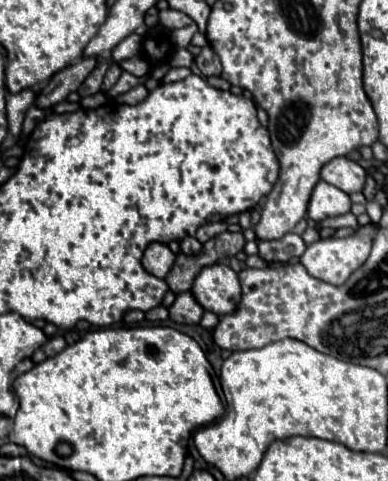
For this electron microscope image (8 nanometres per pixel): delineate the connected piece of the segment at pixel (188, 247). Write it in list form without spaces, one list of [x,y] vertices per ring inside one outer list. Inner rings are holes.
[[[186,236],[186,238],[180,242],[180,248],[182,248],[182,252],[184,252],[184,254],[192,256],[192,254],[200,254],[200,248],[202,248],[202,244],[200,244],[196,238],[192,238],[192,236]]]

